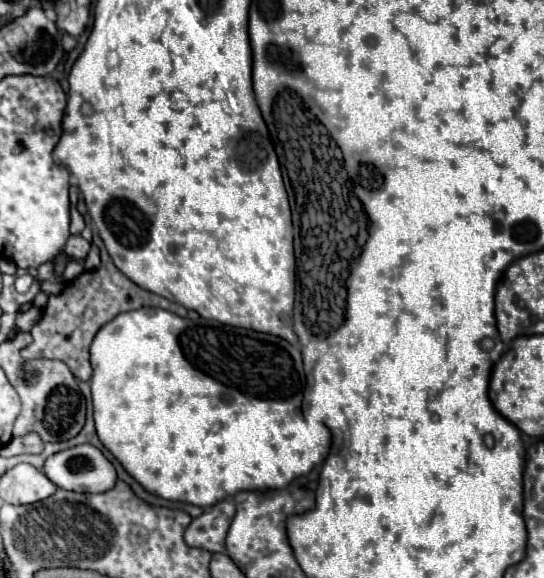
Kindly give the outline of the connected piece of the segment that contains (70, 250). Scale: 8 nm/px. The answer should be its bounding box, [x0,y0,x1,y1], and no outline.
[65,234,89,260]

